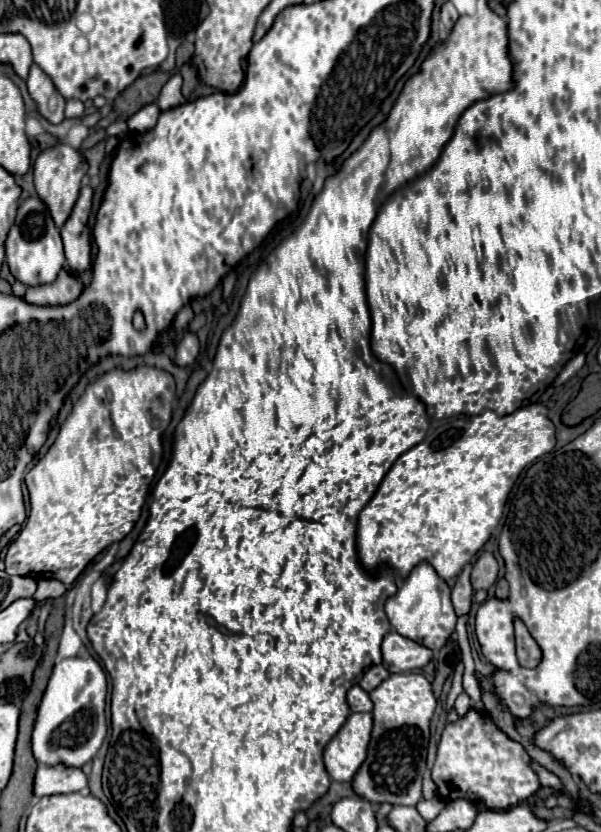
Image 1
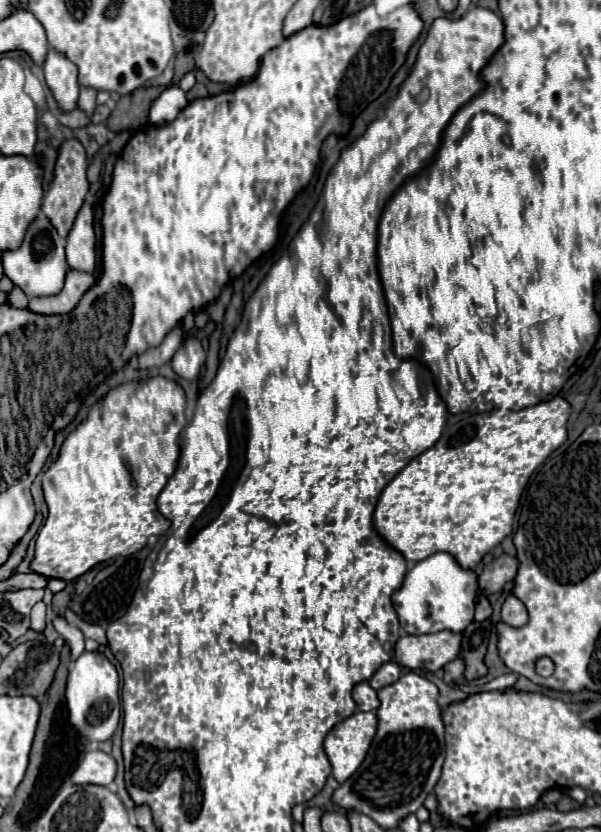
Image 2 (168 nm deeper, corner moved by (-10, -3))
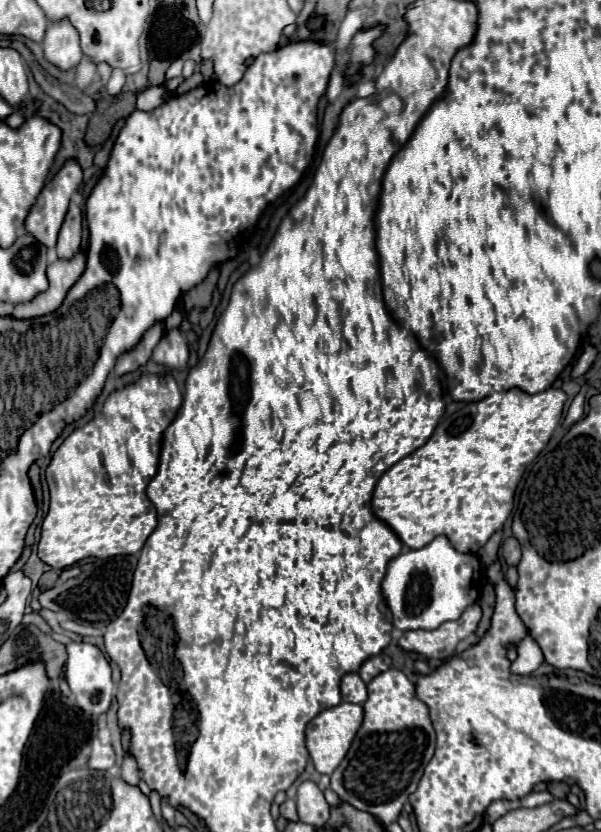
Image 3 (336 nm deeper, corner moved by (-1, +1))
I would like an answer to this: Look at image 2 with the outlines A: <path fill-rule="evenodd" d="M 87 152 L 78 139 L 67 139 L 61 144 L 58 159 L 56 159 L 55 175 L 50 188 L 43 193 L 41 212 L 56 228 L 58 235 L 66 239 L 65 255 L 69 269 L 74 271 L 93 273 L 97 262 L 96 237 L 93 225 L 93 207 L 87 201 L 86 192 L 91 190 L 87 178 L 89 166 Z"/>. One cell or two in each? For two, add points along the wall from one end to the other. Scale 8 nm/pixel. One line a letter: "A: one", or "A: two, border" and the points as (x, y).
A: two, border (86, 200), (77, 211), (66, 238)

